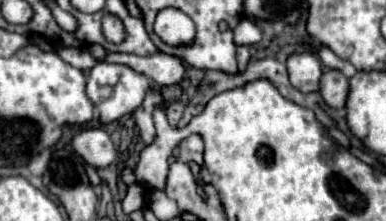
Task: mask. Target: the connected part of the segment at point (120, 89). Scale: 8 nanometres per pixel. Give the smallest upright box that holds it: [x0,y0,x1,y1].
[87,62,151,124]

